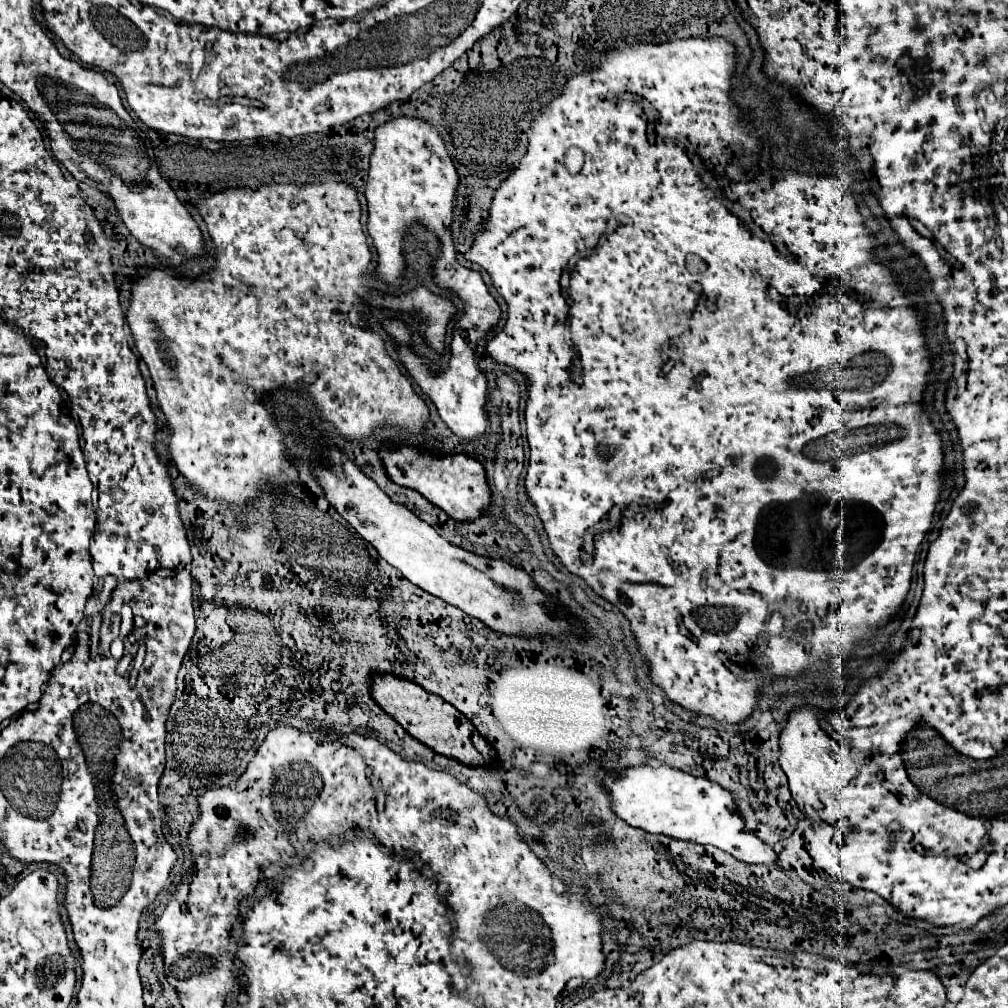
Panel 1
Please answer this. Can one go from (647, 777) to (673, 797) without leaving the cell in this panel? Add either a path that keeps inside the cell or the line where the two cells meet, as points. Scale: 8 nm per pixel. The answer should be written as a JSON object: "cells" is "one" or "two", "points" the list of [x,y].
{"cells":"one","points":[[660,787]]}

